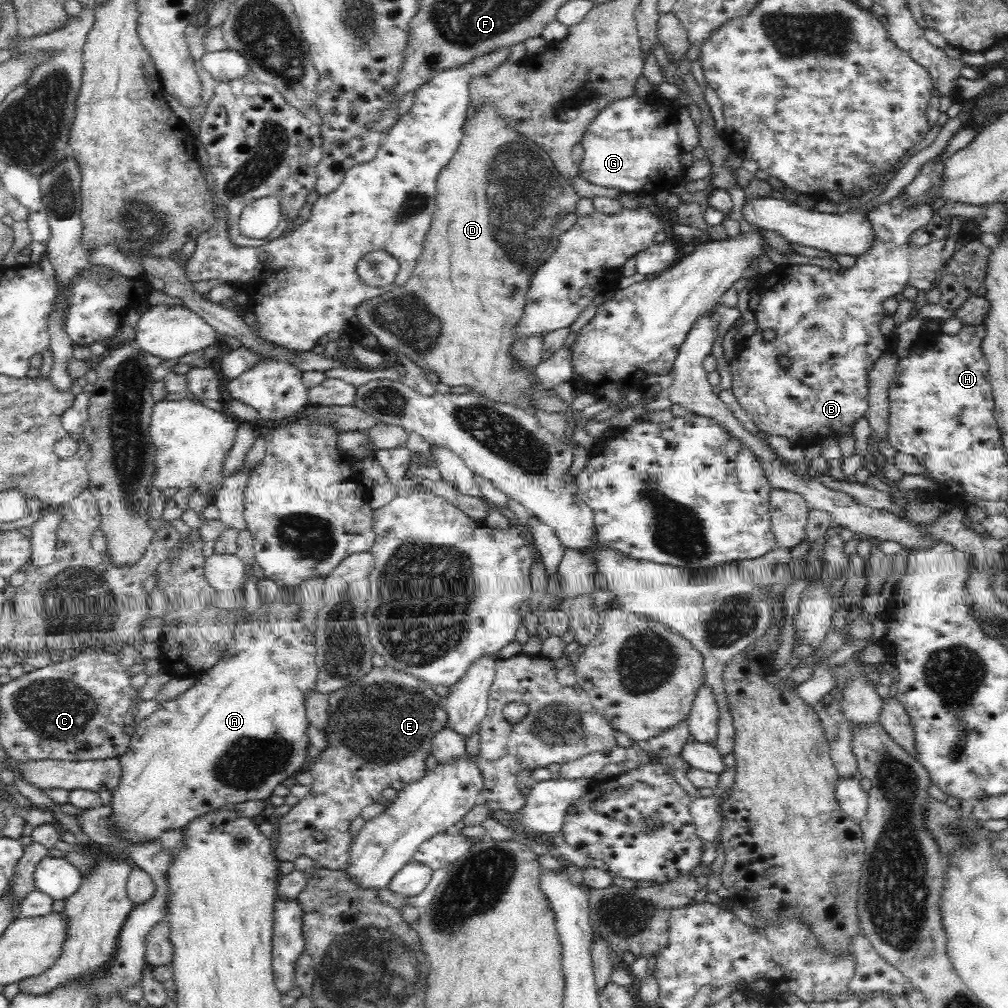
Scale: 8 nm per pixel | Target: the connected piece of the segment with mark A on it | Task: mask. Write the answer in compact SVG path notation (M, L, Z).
M260 578L258 591L260 591L260 600L266 596L270 600L270 606L262 606L260 610L256 611L258 614L252 618L252 622L236 626L238 630L233 633L236 634L236 638L233 638L230 648L223 654L223 660L212 666L212 670L204 678L200 678L196 682L196 686L176 699L160 703L150 716L138 721L134 730L134 740L130 742L130 751L119 758L122 766L122 782L112 792L110 828L111 834L114 834L115 838L126 839L126 843L146 842L148 839L158 839L163 832L178 830L198 816L206 816L206 813L214 812L216 808L222 808L225 804L243 803L250 800L268 801L277 784L289 776L298 774L302 768L305 768L304 762L308 762L306 752L304 752L304 748L308 746L308 739L304 734L306 724L308 724L305 715L305 697L310 691L315 690L318 680L318 669L315 665L315 638L310 637L309 630L306 630L306 626L302 625L302 622L298 622L299 614L296 612L300 606L290 602L288 598L280 596L286 592L276 592L276 606L274 606L274 583L271 580Z

